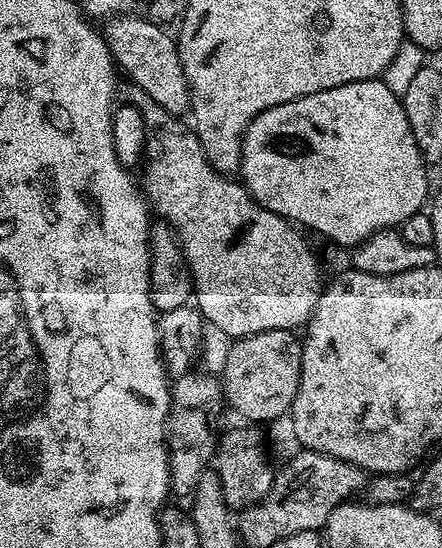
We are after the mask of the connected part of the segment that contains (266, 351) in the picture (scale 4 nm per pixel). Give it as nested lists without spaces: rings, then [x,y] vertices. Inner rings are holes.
[[[274,329],[240,337],[232,340],[230,345],[221,374],[222,400],[228,401],[232,411],[240,413],[247,423],[286,418],[301,383],[302,340],[292,330]]]

